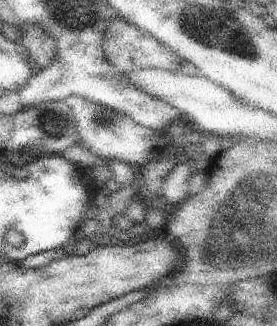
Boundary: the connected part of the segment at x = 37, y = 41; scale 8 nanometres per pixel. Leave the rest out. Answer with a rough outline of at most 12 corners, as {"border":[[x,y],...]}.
{"border":[[43,26],[24,27],[20,44],[42,69],[52,64],[56,41]]}

